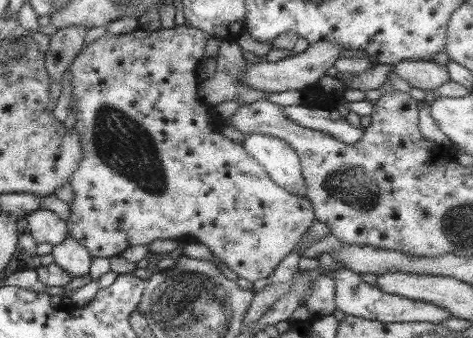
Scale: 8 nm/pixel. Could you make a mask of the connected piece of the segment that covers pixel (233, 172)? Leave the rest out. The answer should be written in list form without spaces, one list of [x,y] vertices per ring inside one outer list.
[[[186,24],[169,28],[168,30],[167,28],[161,28],[159,31],[143,31],[138,28],[133,32],[120,34],[120,36],[114,36],[114,34],[106,32],[101,38],[95,40],[93,44],[81,50],[74,59],[72,66],[70,66],[69,69],[73,74],[73,90],[69,110],[73,110],[72,115],[76,119],[73,129],[80,136],[84,158],[78,170],[72,174],[70,179],[74,197],[73,202],[70,204],[71,217],[66,223],[68,234],[85,246],[89,250],[91,257],[111,259],[121,255],[129,246],[137,244],[150,245],[156,240],[175,240],[179,236],[189,236],[189,238],[195,238],[196,242],[205,244],[213,252],[213,256],[233,270],[238,278],[245,278],[249,282],[255,282],[255,280],[271,276],[282,261],[289,260],[290,252],[297,246],[301,236],[309,231],[316,221],[315,209],[306,196],[294,195],[288,189],[278,185],[268,175],[264,165],[257,161],[244,148],[242,143],[233,142],[225,138],[213,127],[214,108],[202,102],[199,98],[197,87],[202,84],[197,82],[195,76],[195,71],[198,70],[201,62],[203,62],[205,46],[210,38],[208,32],[192,28]]]

